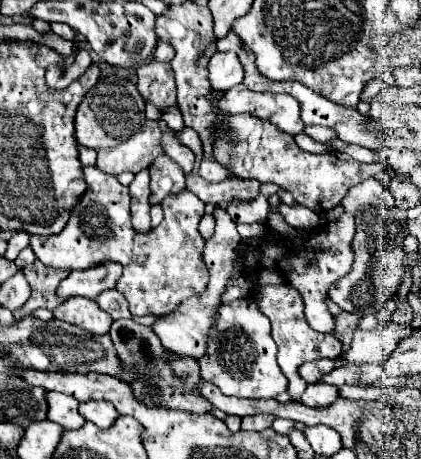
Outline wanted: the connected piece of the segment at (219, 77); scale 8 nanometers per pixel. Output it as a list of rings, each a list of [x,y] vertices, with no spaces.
[[[216,52],[208,62],[208,72],[214,90],[230,90],[244,78],[244,70],[232,52]]]

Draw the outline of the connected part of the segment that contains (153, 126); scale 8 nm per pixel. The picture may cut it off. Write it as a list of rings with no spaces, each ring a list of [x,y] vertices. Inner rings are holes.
[[[146,120],[144,130],[136,136],[132,136],[128,142],[124,142],[120,148],[112,150],[100,150],[96,158],[96,166],[112,176],[118,176],[126,170],[140,172],[148,168],[158,156],[164,154],[162,146],[164,130],[156,120]]]

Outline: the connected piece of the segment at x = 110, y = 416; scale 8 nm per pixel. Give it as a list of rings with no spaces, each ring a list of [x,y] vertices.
[[[102,400],[102,402],[84,402],[84,404],[80,404],[80,414],[86,418],[86,420],[90,420],[90,422],[94,422],[98,428],[102,428],[102,430],[108,430],[112,424],[114,424],[114,420],[118,418],[118,412],[116,412],[116,408],[112,406],[112,402],[106,402],[106,400]]]

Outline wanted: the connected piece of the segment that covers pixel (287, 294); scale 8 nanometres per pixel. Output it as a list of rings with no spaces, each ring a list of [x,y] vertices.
[[[280,284],[280,286],[266,286],[266,288],[256,288],[254,292],[254,300],[260,306],[260,312],[264,316],[268,316],[268,320],[272,322],[272,338],[278,346],[278,364],[284,372],[284,376],[288,378],[288,394],[292,396],[292,402],[300,402],[306,386],[302,382],[302,378],[298,376],[298,368],[304,362],[314,362],[320,360],[322,356],[334,356],[338,358],[342,354],[342,344],[336,338],[336,334],[320,334],[314,328],[308,326],[306,318],[304,318],[304,304],[300,294],[288,286],[288,284]]]

